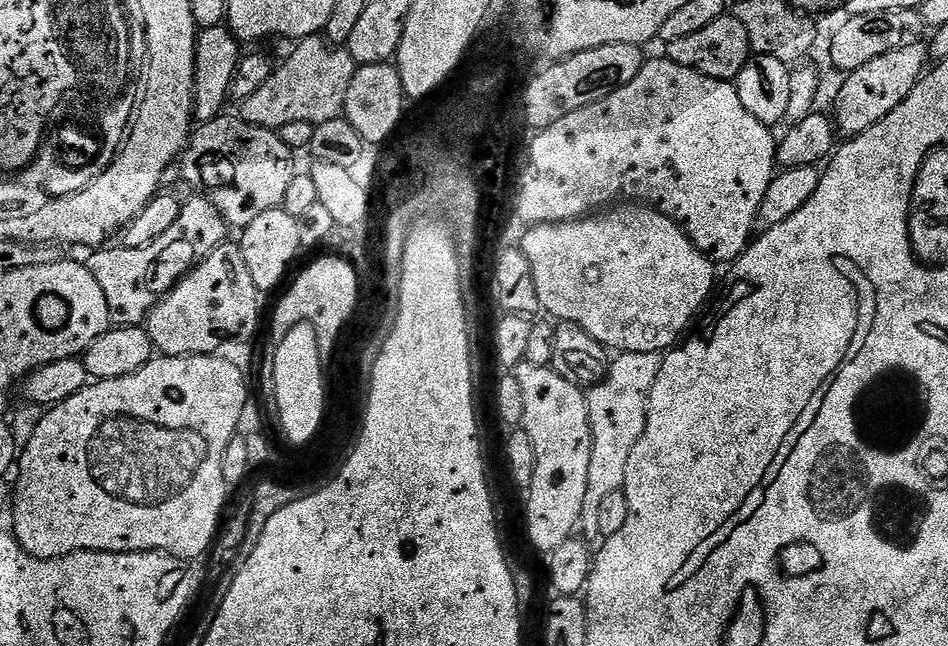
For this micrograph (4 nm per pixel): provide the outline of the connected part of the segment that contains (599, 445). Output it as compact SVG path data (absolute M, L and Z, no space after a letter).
M621 352L609 363L604 381L587 389L592 449L590 479L586 482L586 502L582 502L579 523L582 532L584 528L582 536L585 541L601 539L598 530L598 510L609 494L623 489L626 462L630 462L630 454L634 454L634 446L638 446L638 438L642 438L646 430L650 390L656 387L658 370L664 358L664 352Z

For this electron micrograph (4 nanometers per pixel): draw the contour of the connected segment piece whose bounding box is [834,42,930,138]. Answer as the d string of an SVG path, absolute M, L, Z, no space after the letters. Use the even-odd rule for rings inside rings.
M921 42L914 46L902 46L902 50L890 50L890 54L882 54L882 58L874 58L874 62L866 62L866 66L847 73L843 77L844 85L836 96L834 123L839 135L851 138L882 122L882 118L886 118L886 114L900 105L910 90L914 90L929 64L929 45Z

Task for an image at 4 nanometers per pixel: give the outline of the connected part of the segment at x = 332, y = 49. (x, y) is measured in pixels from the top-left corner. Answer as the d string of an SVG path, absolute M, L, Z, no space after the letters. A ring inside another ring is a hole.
M317 34L307 36L293 48L296 49L285 58L284 65L281 68L279 65L272 76L239 105L239 115L246 123L279 130L290 122L314 125L330 122L343 113L346 90L350 90L352 76L358 67L347 47L333 46L323 35Z

